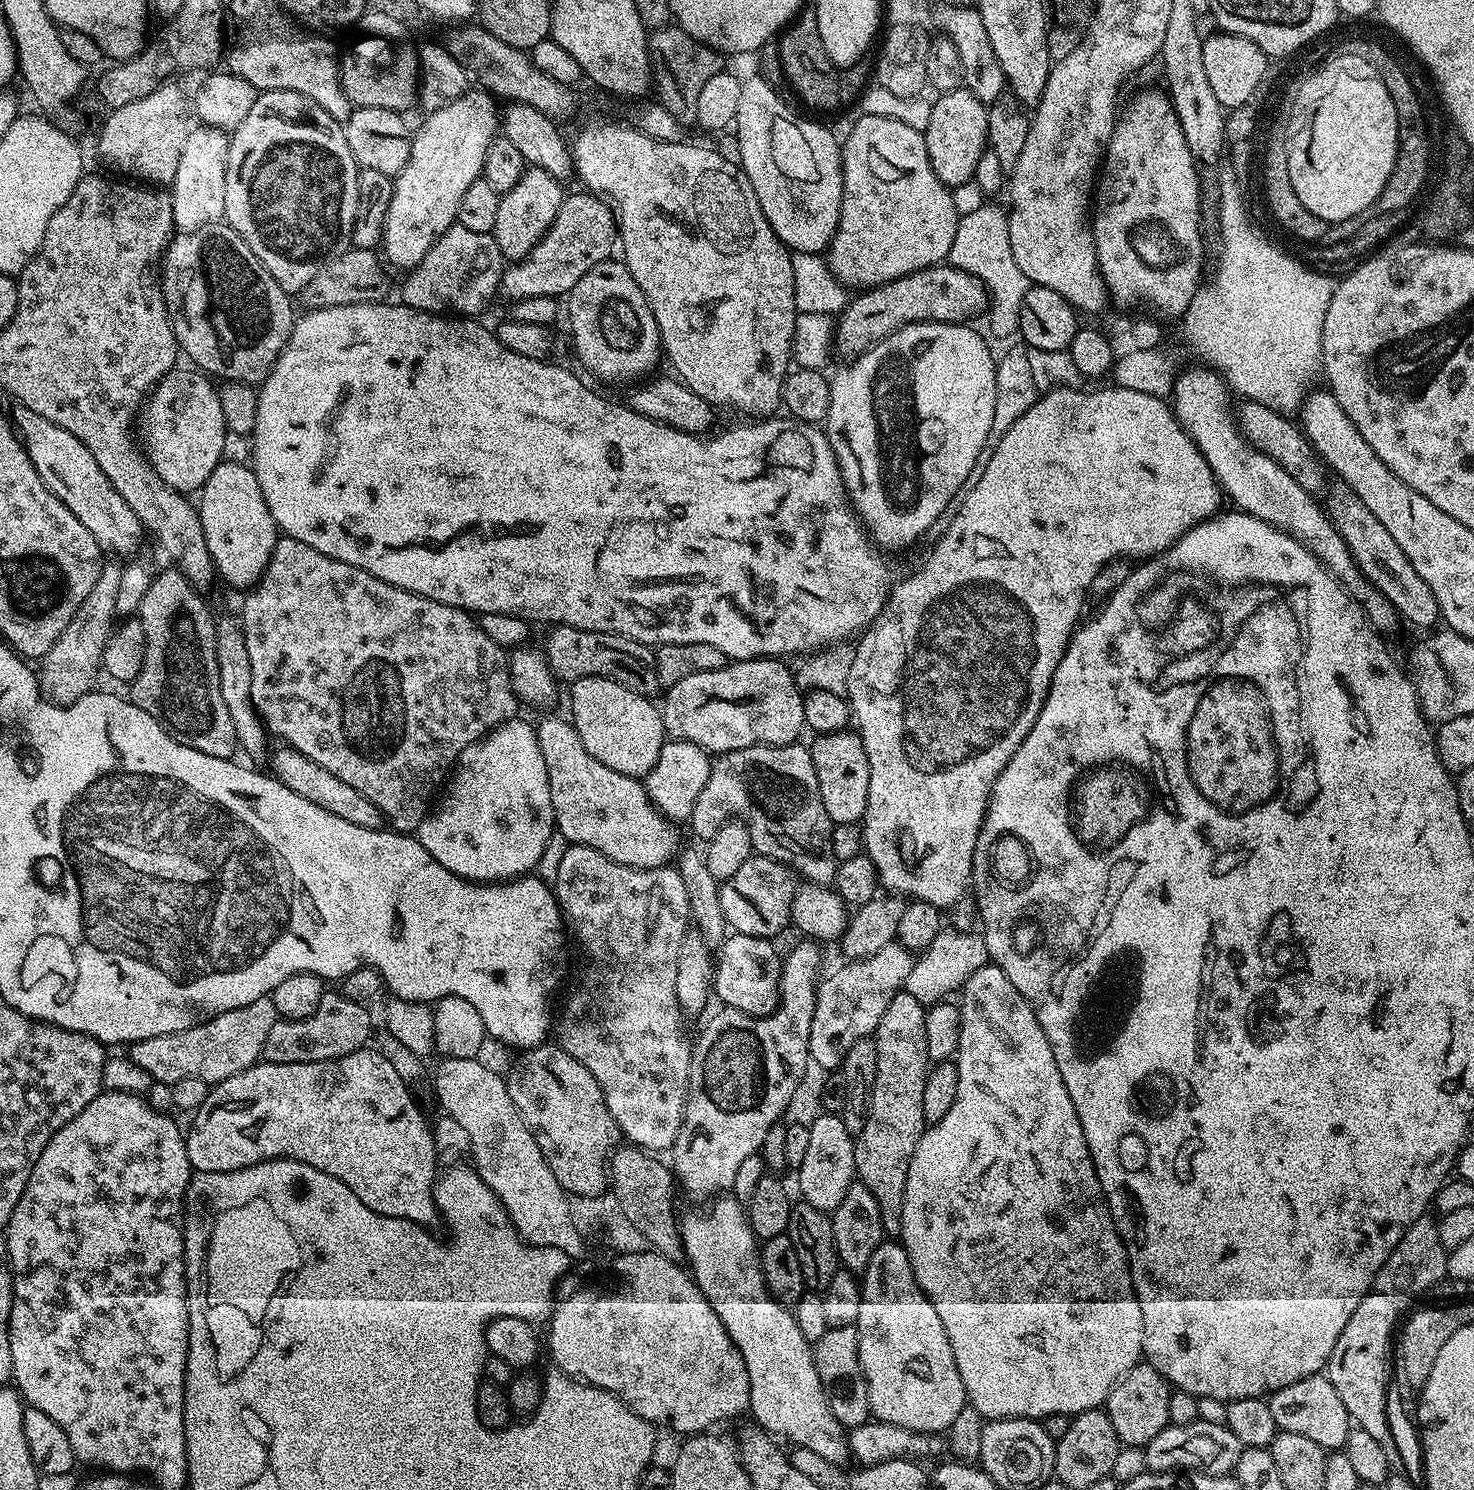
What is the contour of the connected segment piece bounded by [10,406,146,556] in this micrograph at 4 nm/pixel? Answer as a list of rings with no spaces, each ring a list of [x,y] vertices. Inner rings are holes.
[[[13,407],[11,419],[24,441],[24,448],[29,458],[34,462],[34,470],[38,470],[38,478],[46,482],[46,486],[61,502],[94,534],[98,546],[105,553],[117,552],[120,556],[128,556],[140,548],[140,543],[146,537],[146,529],[140,523],[138,514],[126,506],[126,498],[114,490],[110,478],[102,474],[98,462],[94,462],[94,454],[86,450],[70,430],[62,430],[62,426],[54,426],[42,414],[34,414],[29,408]]]

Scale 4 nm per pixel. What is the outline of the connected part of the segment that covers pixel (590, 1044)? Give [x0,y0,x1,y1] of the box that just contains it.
[554,844,693,1154]

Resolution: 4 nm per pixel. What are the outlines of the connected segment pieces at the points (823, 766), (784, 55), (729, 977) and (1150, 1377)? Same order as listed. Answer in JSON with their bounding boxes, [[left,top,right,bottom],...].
[[810,730,870,824],[779,7,874,112],[714,932,782,1016],[1106,1362,1173,1448]]

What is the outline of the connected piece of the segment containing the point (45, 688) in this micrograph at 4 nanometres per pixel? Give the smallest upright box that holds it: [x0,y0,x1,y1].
[38,563,123,704]

